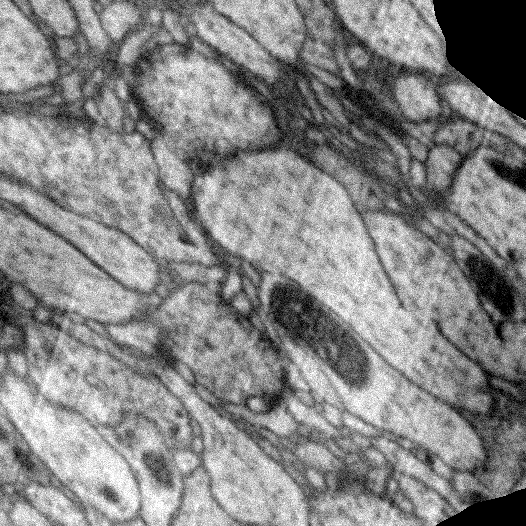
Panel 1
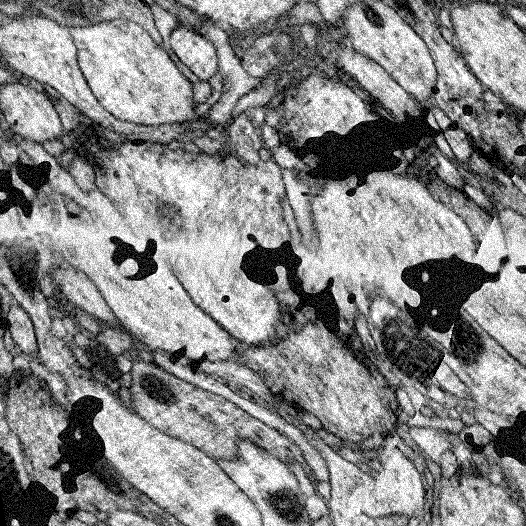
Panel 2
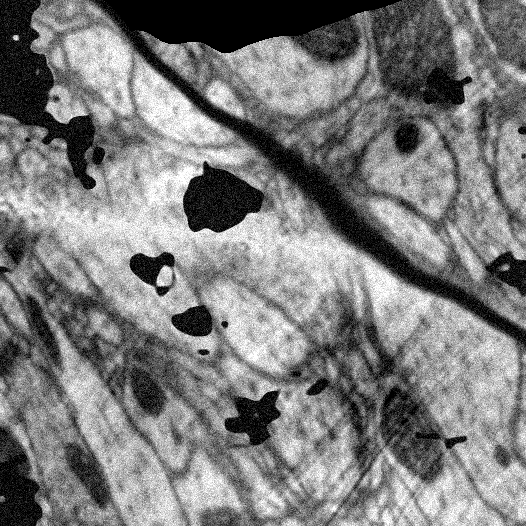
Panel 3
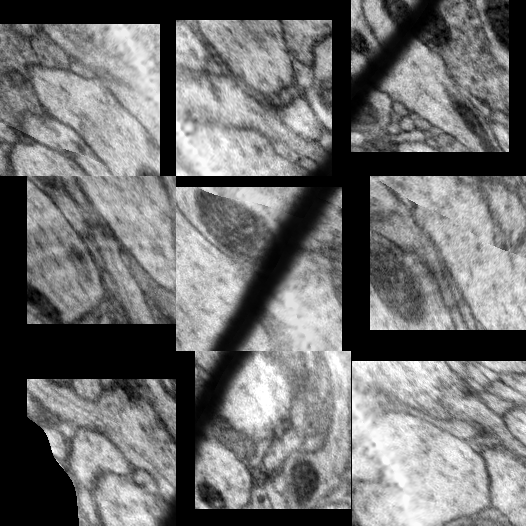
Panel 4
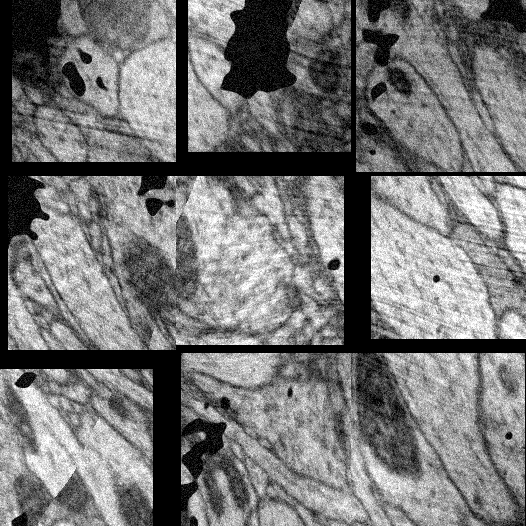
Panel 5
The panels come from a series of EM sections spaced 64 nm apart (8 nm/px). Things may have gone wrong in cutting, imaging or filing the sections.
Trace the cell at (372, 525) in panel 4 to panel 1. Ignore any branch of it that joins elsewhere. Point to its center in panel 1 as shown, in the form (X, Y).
(59, 15)

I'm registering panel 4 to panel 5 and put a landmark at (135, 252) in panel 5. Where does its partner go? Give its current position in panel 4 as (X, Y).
(423, 317)

